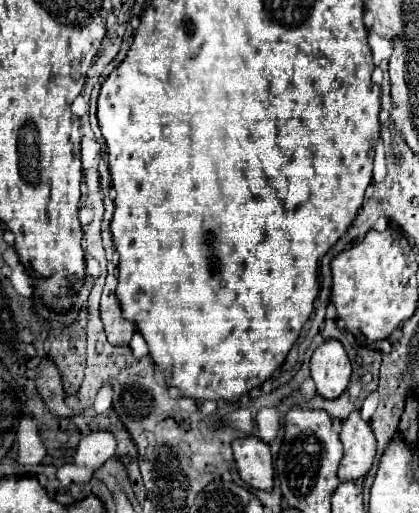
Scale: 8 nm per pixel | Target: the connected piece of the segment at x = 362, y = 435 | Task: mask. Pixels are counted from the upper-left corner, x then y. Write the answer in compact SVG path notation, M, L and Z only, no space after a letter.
M352 413L348 421L342 423L340 441L344 445L344 457L338 469L340 481L364 479L376 457L376 439L360 413Z

